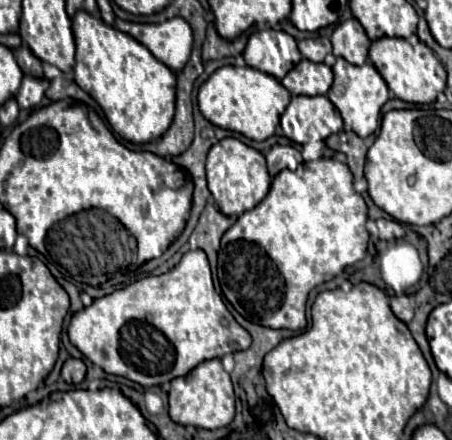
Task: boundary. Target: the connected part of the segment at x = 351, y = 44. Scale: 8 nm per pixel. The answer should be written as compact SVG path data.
M347 19L335 27L331 35L333 55L343 57L351 65L363 65L367 61L369 37L365 35L363 25L357 19Z

